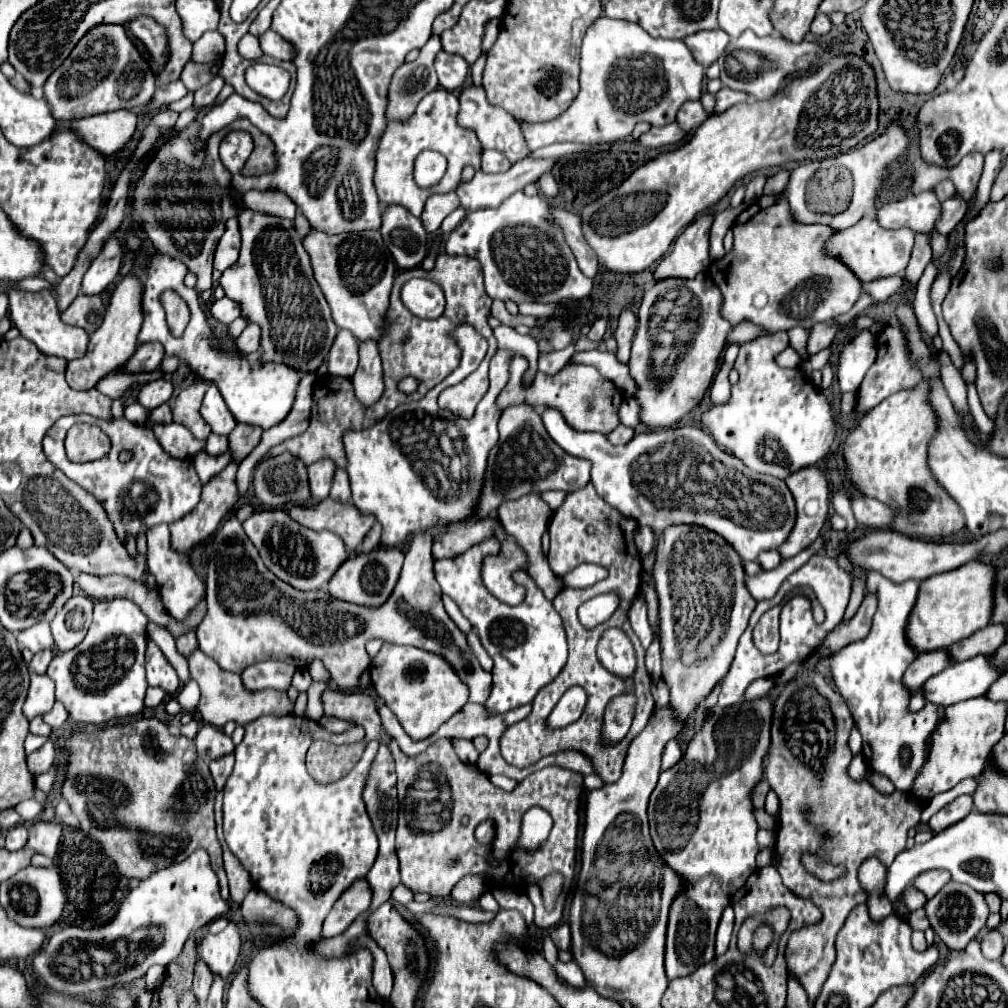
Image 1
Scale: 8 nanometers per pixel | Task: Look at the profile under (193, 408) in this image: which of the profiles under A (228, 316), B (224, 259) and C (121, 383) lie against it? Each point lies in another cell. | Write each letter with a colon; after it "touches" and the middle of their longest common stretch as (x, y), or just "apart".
A: apart
B: apart
C: apart

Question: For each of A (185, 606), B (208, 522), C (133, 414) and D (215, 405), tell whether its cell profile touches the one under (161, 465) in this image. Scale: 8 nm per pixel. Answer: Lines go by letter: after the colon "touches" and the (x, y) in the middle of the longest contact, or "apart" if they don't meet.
A: touches (156, 525)
B: touches (192, 509)
C: touches (133, 423)
D: apart

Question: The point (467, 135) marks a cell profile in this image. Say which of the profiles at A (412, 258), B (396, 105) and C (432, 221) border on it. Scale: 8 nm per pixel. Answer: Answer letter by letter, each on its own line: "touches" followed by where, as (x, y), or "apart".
A: touches (402, 208)
B: touches (415, 108)
C: touches (432, 195)

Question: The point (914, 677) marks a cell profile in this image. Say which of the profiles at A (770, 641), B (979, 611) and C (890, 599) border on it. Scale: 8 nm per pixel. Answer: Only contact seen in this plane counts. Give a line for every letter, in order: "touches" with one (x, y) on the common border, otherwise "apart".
A: apart
B: touches (933, 650)
C: touches (903, 674)

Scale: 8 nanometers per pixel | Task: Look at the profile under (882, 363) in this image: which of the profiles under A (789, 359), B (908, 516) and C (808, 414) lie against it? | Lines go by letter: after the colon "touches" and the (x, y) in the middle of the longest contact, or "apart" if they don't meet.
A: apart
B: touches (887, 397)
C: apart

